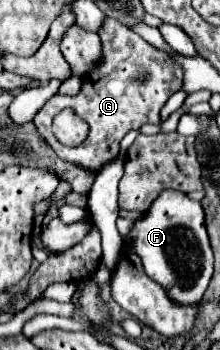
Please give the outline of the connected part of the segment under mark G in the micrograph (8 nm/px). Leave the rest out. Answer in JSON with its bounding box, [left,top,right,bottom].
[33,18,183,171]

